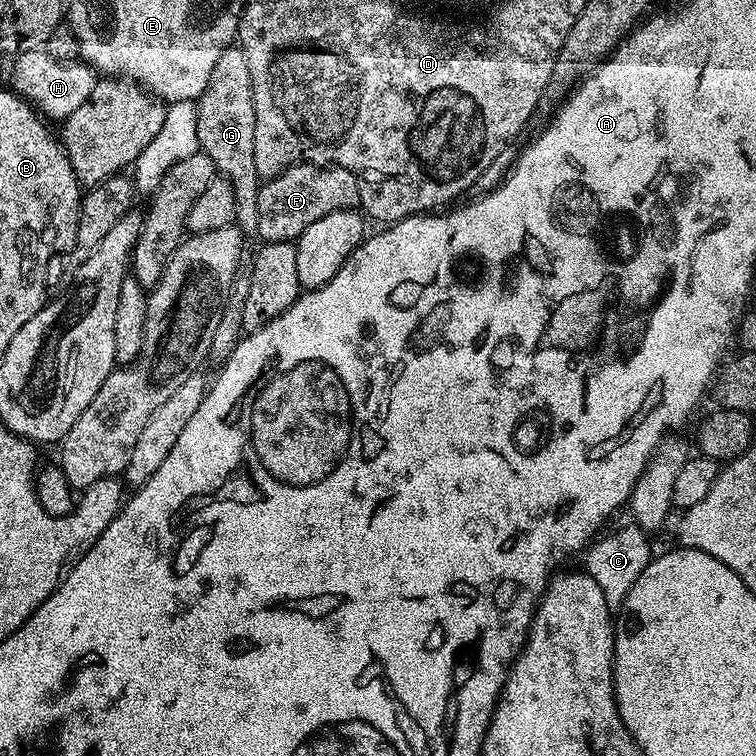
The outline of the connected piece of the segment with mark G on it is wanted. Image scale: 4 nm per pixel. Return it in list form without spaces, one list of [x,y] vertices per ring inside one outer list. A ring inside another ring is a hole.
[[[239,46],[227,48],[222,54],[222,58],[218,58],[218,66],[214,66],[214,74],[210,76],[206,90],[196,101],[196,113],[198,114],[200,151],[212,159],[217,173],[228,180],[234,190],[235,227],[244,234],[255,233],[258,226],[258,190],[262,183],[262,177],[254,166],[254,90],[250,82],[250,66],[246,66],[244,51]]]

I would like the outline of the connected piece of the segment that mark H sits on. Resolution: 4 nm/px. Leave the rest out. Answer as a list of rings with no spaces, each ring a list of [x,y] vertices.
[[[43,50],[22,52],[13,60],[16,61],[12,64],[11,91],[17,96],[24,97],[37,112],[43,114],[49,121],[67,120],[70,114],[74,114],[74,110],[78,110],[78,106],[82,106],[82,102],[86,102],[86,98],[90,98],[90,90],[94,90],[98,79],[97,73],[87,64],[55,60]]]

